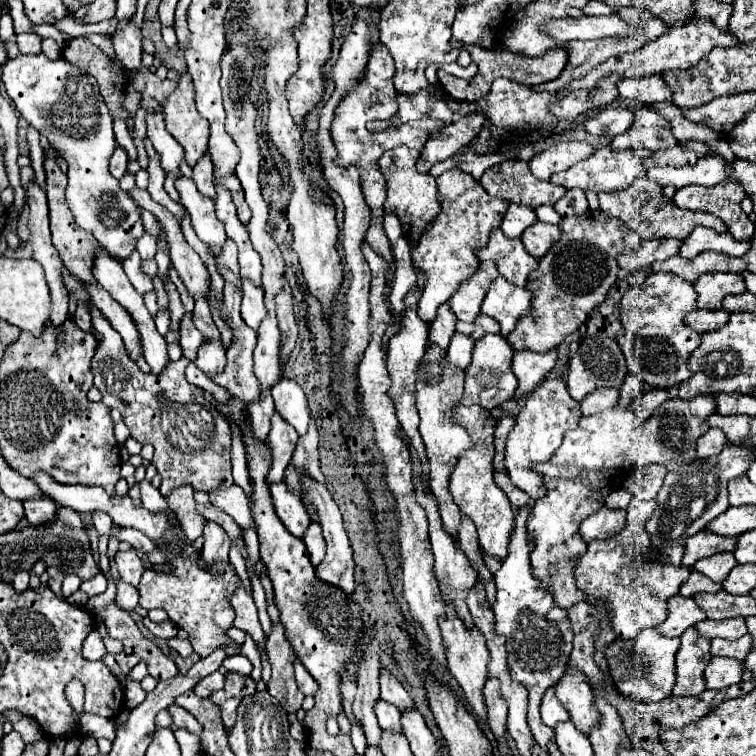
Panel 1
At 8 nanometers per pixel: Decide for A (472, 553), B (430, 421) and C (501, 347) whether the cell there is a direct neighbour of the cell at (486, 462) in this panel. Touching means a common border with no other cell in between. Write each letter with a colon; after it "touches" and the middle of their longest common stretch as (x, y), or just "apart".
A: touches (476, 531)
B: touches (458, 456)
C: touches (478, 405)

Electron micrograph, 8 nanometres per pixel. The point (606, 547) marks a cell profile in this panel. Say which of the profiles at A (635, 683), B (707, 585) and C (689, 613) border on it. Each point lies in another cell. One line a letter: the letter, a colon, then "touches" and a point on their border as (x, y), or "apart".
A: touches (638, 636)
B: touches (684, 581)
C: touches (667, 610)

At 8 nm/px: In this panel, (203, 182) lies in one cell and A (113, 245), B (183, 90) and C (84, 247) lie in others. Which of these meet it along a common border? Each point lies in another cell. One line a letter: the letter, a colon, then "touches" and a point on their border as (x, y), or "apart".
A: apart
B: touches (199, 159)
C: apart

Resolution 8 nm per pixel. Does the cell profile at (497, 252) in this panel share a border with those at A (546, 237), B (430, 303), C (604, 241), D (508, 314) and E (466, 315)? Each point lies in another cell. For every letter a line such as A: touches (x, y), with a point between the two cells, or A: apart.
A: touches (527, 251)
B: touches (485, 245)
C: touches (531, 271)
D: touches (511, 281)
E: touches (494, 263)

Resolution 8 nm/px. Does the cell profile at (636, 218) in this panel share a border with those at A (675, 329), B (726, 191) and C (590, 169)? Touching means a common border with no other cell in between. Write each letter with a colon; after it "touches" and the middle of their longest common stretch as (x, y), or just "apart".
A: apart
B: touches (702, 211)
C: touches (621, 189)

